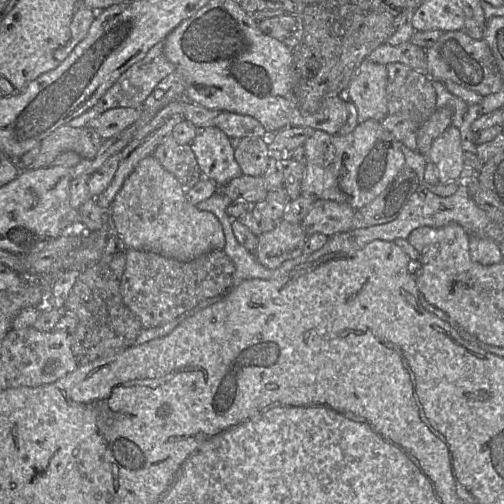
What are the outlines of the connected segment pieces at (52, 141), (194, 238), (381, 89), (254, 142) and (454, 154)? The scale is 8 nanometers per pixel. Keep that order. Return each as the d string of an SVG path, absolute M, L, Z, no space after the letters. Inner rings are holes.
M64 124L40 142L39 154L29 168L48 167L59 154L66 151L74 151L82 159L93 159L102 143L103 139L94 129L88 126L71 127Z
M154 155L142 159L126 178L109 208L109 215L111 230L122 238L127 248L155 252L181 262L225 248L225 235L218 218L191 204L186 189Z
M367 58L362 61L346 89L346 98L357 109L358 123L369 119L382 121L387 116L387 82L385 65Z
M251 136L235 142L234 157L244 175L263 176L271 154L268 138Z
M450 125L432 143L428 161L438 169L439 183L458 181L467 171L464 167L464 151L461 147L459 130Z

